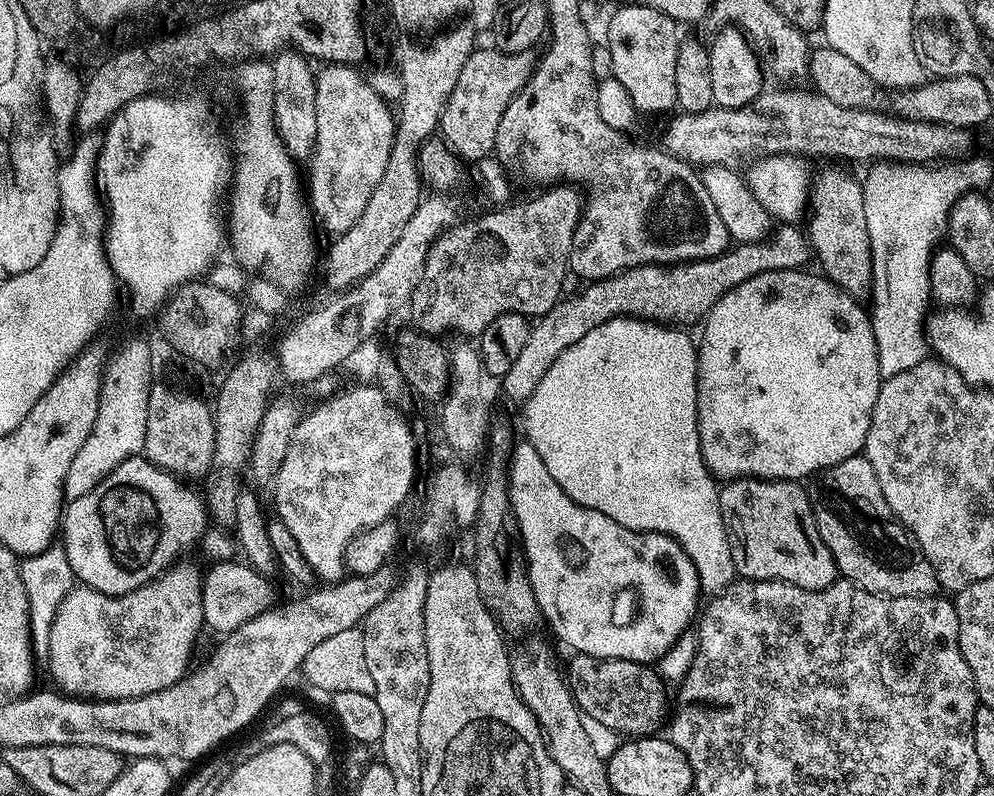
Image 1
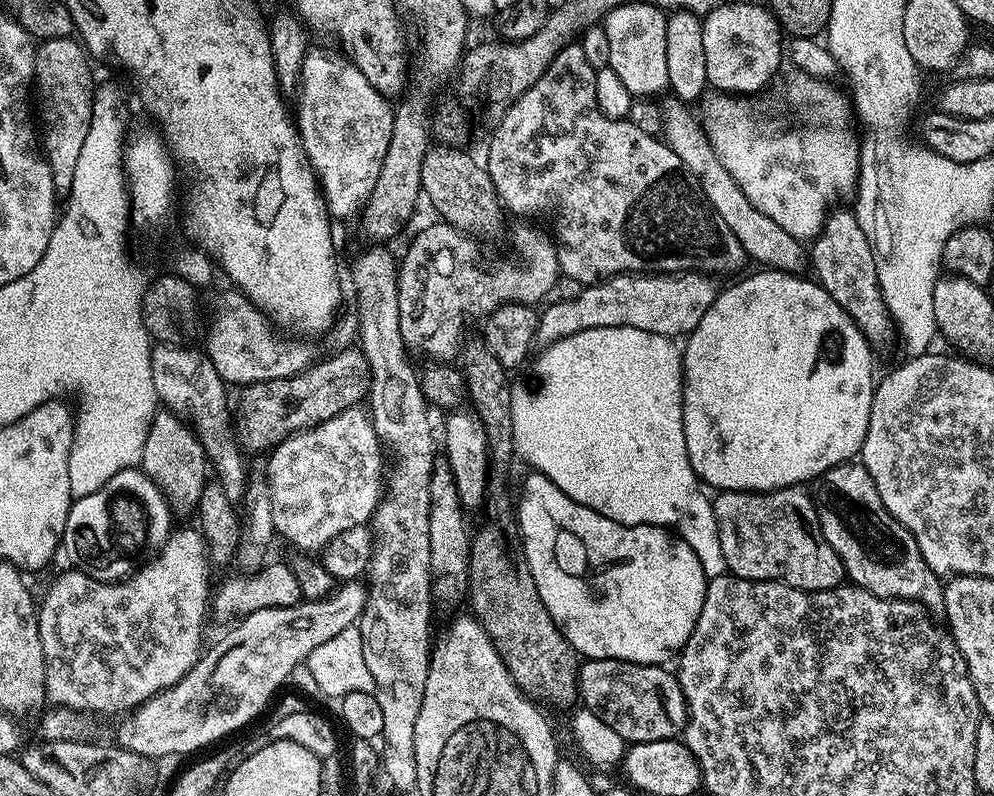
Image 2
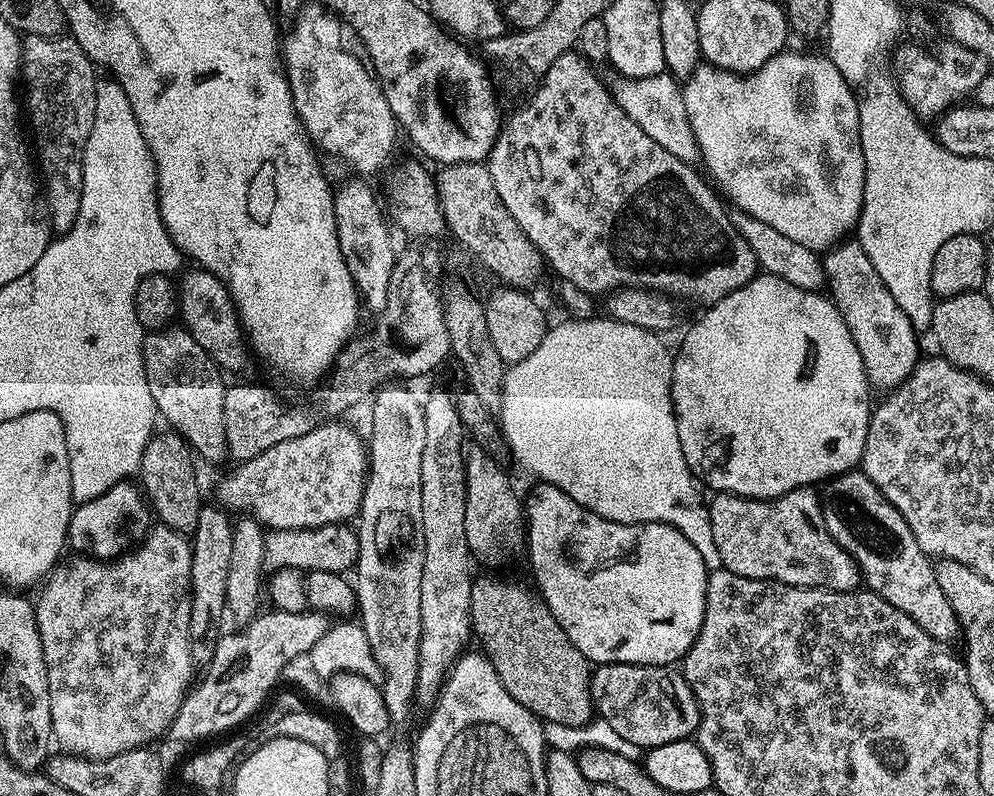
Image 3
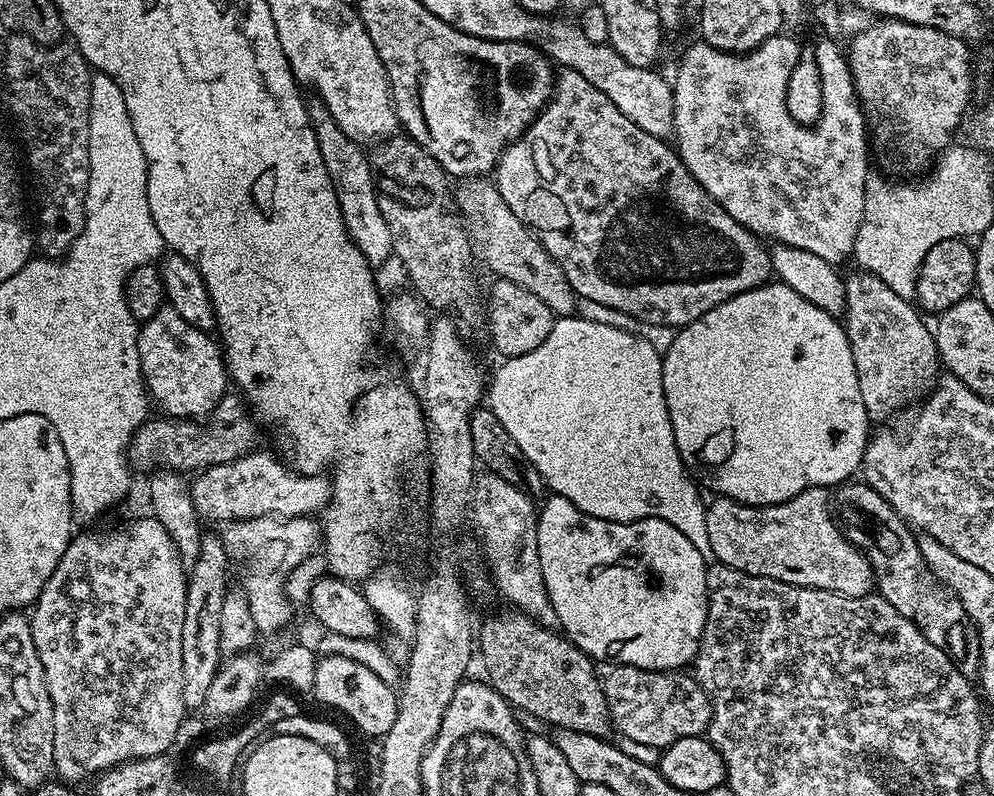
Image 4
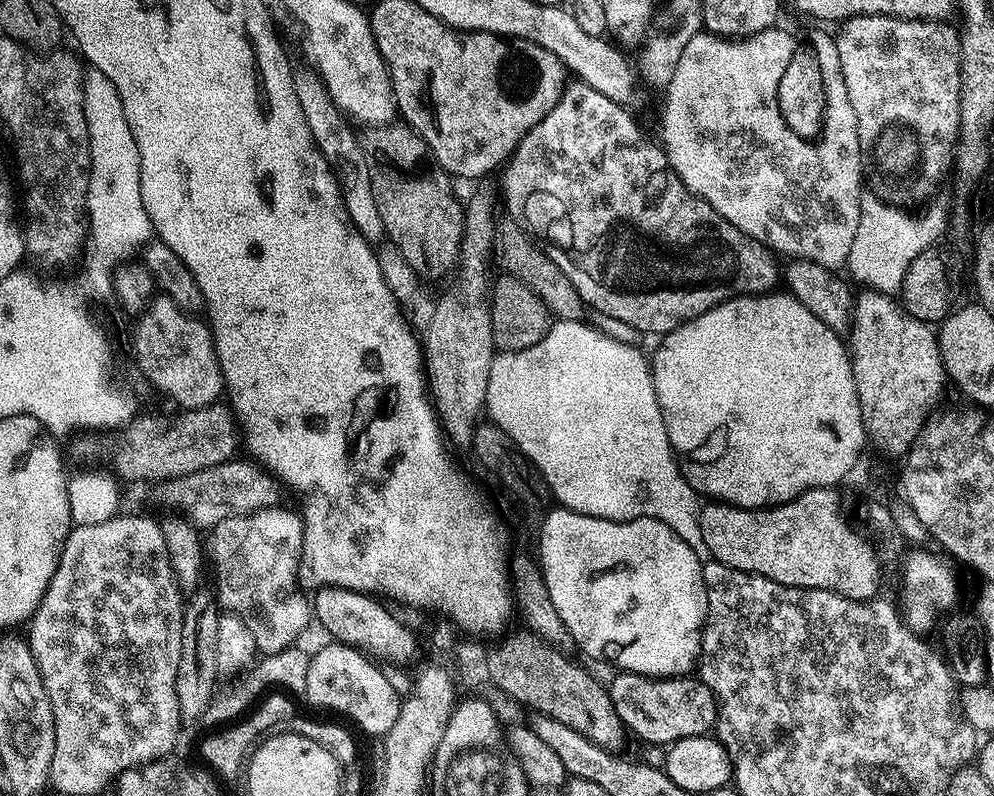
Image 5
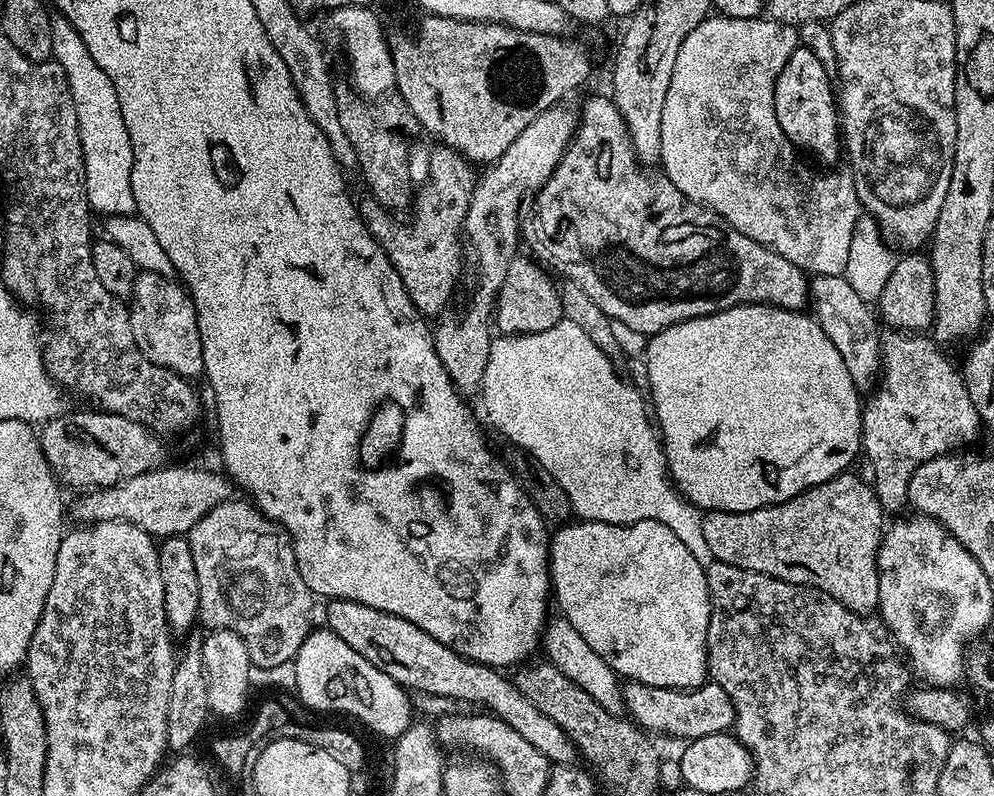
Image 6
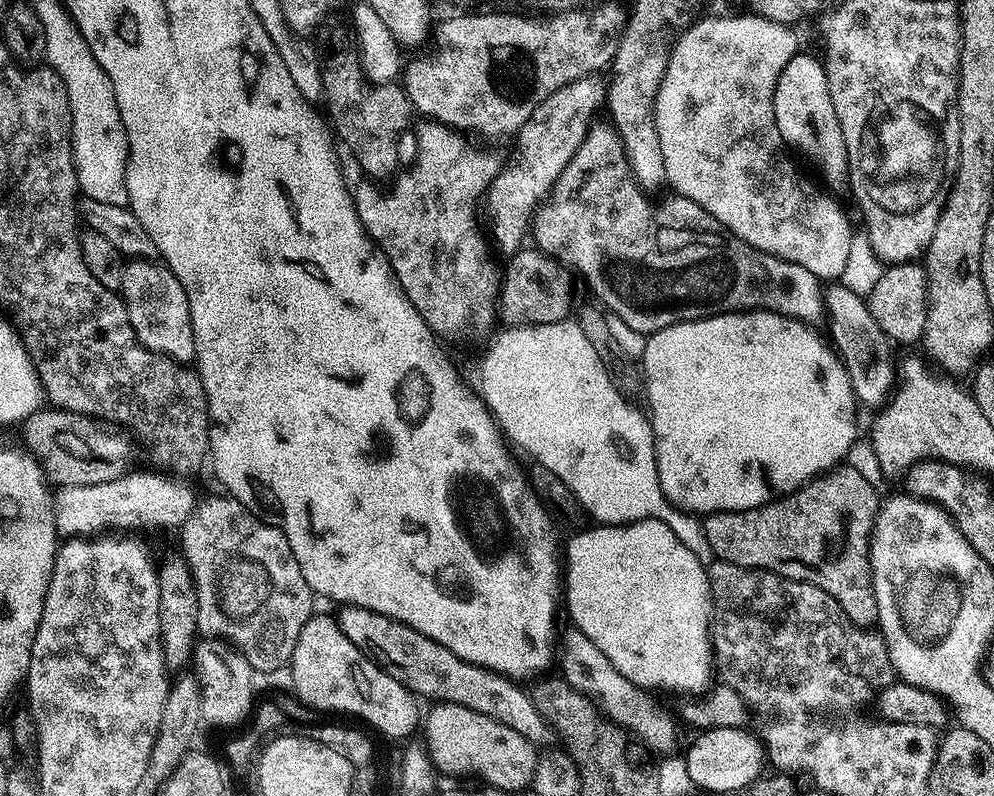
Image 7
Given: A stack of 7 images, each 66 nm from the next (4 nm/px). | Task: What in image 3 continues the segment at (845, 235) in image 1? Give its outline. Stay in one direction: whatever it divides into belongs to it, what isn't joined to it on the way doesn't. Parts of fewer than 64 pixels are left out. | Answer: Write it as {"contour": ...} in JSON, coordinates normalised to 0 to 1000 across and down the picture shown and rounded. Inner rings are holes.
{"contour":[[[853,299],[833,313],[827,322],[829,329],[829,351],[831,364],[842,389],[847,394],[851,410],[855,410],[855,425],[859,425],[859,435],[863,435],[863,445],[867,445],[869,464],[873,471],[873,481],[878,489],[898,490],[919,467],[928,451],[926,427],[923,412],[915,405],[911,389],[899,379],[899,369],[891,364],[891,354],[883,349],[883,339],[879,339],[879,329],[871,324],[871,314],[867,314],[864,300]]]}

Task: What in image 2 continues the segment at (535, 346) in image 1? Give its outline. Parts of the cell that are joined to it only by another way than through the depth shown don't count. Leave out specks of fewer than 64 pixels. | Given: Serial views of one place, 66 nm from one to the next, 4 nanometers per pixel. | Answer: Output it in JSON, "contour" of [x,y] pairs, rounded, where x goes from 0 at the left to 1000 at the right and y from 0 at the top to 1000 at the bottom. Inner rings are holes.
{"contour":[[[627,342],[625,347],[613,347],[603,357],[593,357],[580,366],[579,373],[572,378],[560,376],[552,381],[548,392],[542,393],[539,403],[539,432],[550,435],[561,430],[567,422],[581,420],[586,415],[613,412],[614,410],[634,410],[638,415],[650,415],[673,425],[688,425],[697,417],[706,405],[706,394],[724,371],[725,358],[720,358],[721,348],[707,342],[681,342],[679,344],[637,344]]]}

